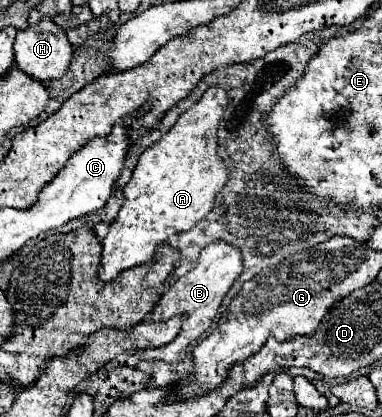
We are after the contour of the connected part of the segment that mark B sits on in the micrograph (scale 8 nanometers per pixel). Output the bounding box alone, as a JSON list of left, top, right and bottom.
[127,242,243,366]

